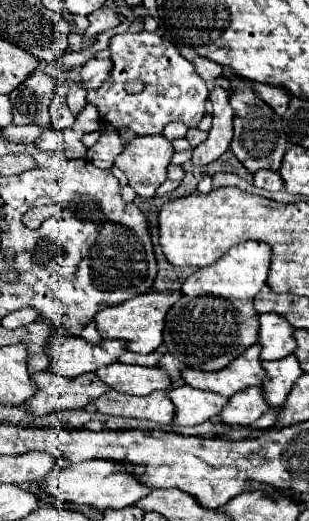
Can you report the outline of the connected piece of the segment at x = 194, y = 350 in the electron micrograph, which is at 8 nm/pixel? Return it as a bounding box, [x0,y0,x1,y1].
[164,241,270,371]

